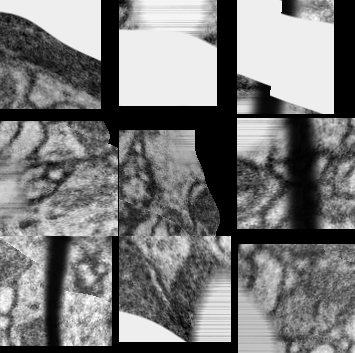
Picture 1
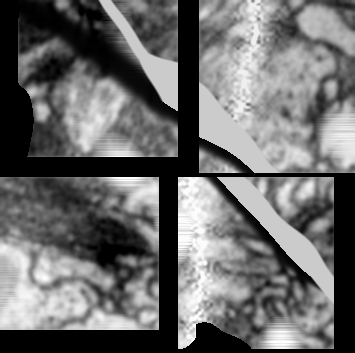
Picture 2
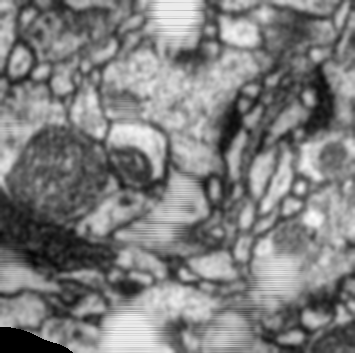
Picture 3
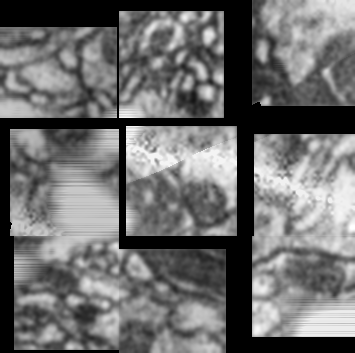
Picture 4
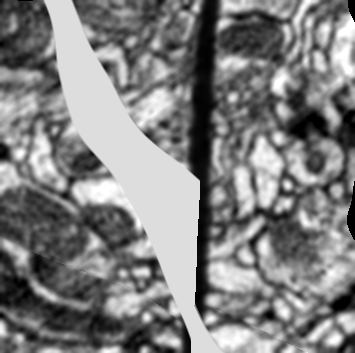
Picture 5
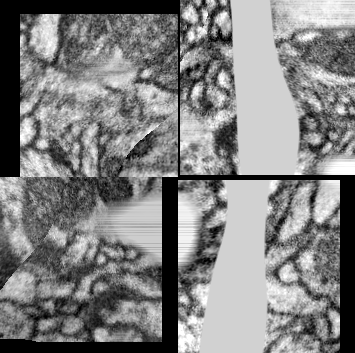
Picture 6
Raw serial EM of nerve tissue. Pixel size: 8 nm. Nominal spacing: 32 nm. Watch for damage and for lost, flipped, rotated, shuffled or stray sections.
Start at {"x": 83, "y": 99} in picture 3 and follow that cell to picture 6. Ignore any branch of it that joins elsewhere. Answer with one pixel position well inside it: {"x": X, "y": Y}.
{"x": 91, "y": 176}

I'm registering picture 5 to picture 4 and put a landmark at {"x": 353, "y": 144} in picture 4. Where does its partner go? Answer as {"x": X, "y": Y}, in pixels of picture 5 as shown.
{"x": 268, "y": 125}

